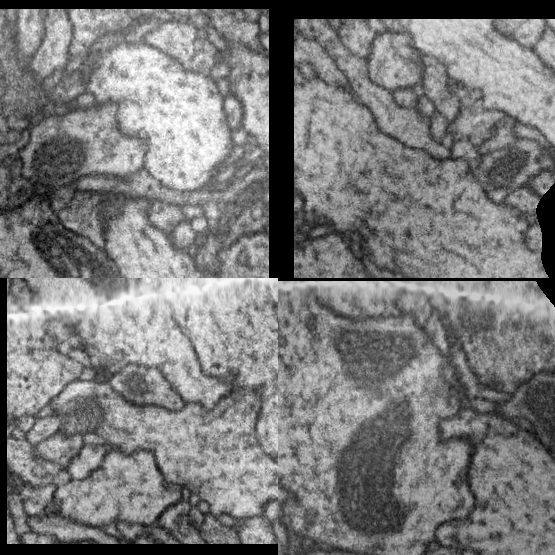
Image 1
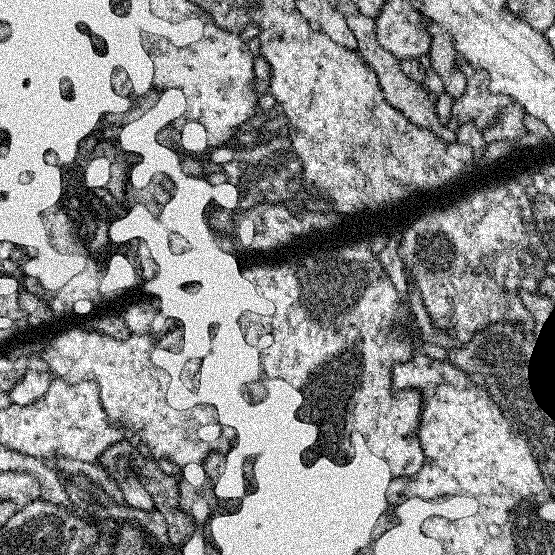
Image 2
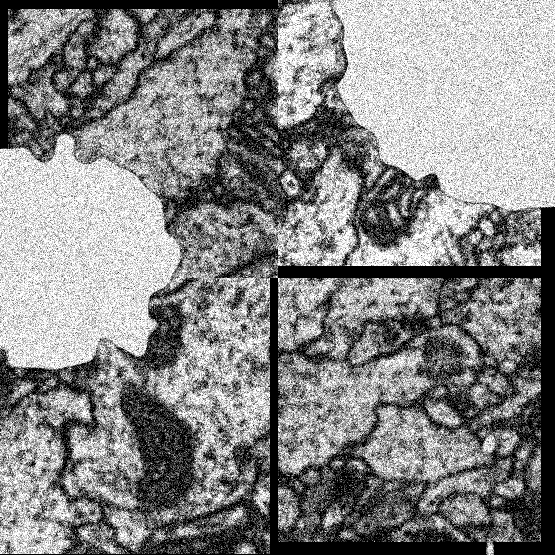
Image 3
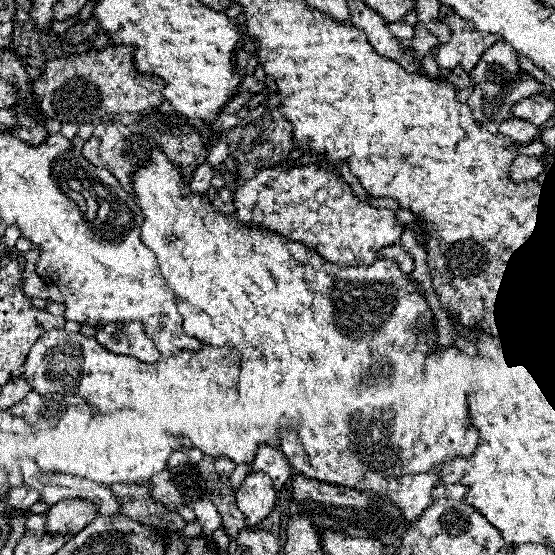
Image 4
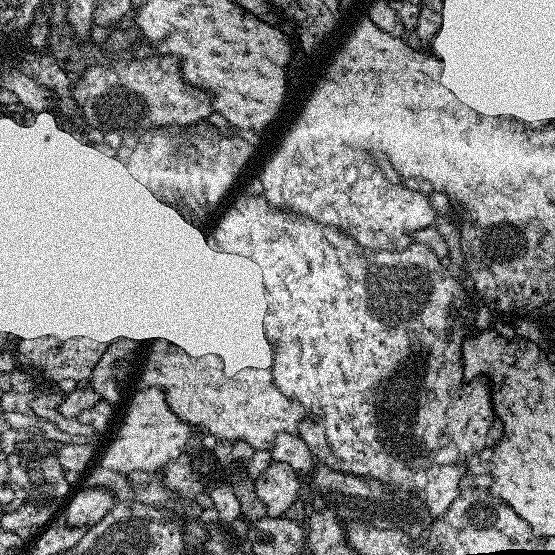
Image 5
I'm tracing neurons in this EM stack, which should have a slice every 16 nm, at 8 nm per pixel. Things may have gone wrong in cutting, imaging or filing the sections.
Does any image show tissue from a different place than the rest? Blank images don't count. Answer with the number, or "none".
none

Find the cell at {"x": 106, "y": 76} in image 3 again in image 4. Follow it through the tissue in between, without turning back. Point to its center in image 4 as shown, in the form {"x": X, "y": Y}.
{"x": 405, "y": 34}

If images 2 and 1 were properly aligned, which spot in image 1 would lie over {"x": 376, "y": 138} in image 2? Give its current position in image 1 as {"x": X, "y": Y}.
{"x": 371, "y": 163}

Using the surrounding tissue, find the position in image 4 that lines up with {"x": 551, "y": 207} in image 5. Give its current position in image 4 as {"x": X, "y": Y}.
{"x": 514, "y": 222}

